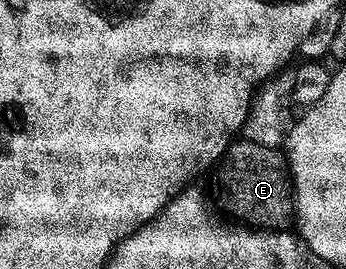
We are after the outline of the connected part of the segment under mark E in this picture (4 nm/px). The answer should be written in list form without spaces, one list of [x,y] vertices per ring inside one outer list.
[[[241,137],[239,140],[233,141],[228,147],[228,151],[224,153],[223,158],[218,163],[218,171],[220,170],[220,194],[224,197],[224,206],[232,214],[237,214],[241,223],[247,224],[253,228],[261,230],[288,230],[293,225],[296,216],[296,195],[292,185],[292,172],[288,168],[287,157],[277,147],[267,146],[266,144],[254,144],[249,138]]]

